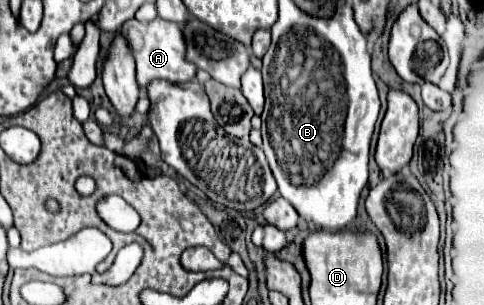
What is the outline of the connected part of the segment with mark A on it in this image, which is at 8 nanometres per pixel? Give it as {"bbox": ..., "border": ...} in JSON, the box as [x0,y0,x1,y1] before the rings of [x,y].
{"bbox":[121,17,195,93],"border":[[[161,17],[153,19],[151,23],[139,23],[137,19],[131,19],[123,25],[121,31],[127,39],[127,45],[131,47],[131,55],[137,65],[137,83],[143,93],[147,91],[147,83],[155,79],[167,79],[169,83],[187,83],[195,77],[195,65],[185,61],[185,41],[177,23],[165,21]]]}

